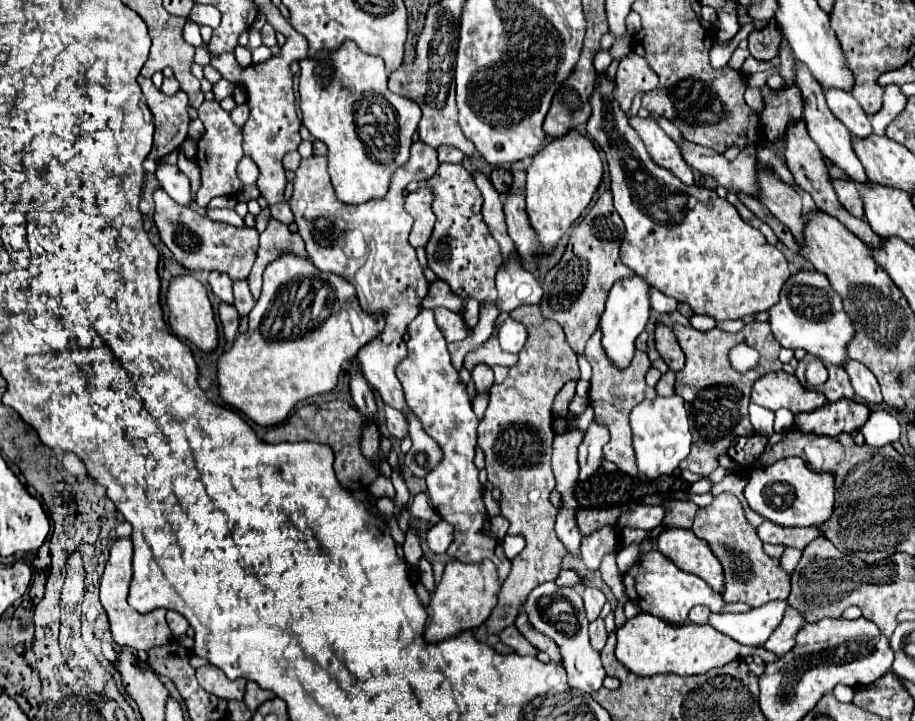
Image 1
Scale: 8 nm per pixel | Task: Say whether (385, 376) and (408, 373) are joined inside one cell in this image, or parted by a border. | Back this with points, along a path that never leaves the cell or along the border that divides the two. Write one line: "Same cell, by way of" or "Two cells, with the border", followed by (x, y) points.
Two cells, with the border (406, 343), (408, 348), (407, 358), (399, 364), (396, 373), (401, 381), (408, 409), (419, 419), (422, 426)

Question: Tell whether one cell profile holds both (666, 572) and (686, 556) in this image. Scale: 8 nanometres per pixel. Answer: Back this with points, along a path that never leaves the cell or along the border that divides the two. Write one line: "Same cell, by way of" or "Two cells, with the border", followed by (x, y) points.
Two cells, with the border (656, 549), (663, 556), (669, 558), (677, 568), (689, 572), (689, 574), (700, 576), (703, 580), (707, 581), (707, 584), (713, 590), (722, 593)

